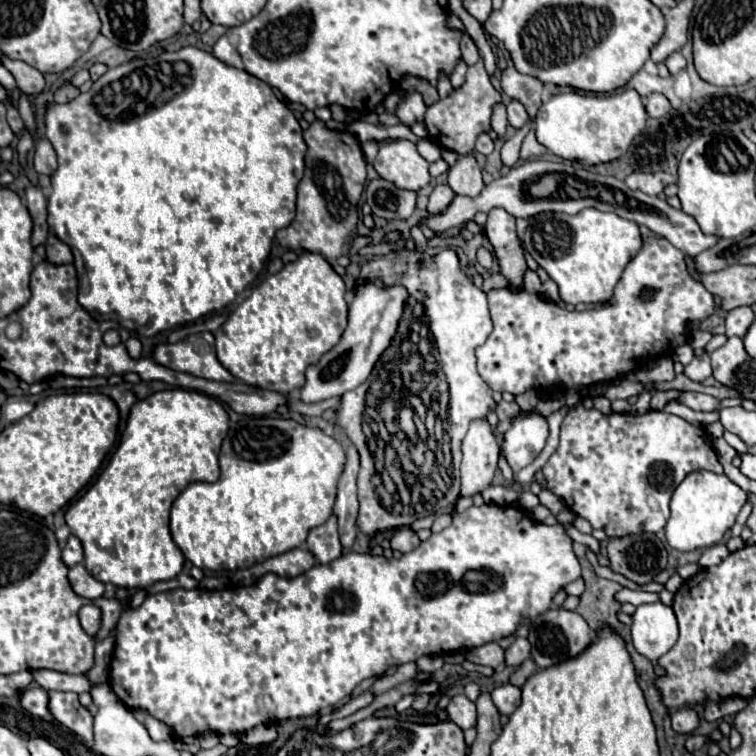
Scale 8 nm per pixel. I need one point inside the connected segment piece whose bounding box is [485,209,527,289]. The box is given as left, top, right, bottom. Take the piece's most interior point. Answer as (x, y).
(500, 227)

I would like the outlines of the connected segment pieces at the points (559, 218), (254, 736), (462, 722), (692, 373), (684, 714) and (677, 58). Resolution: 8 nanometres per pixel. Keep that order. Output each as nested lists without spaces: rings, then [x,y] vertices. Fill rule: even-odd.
[[[583,209],[575,215],[539,213],[529,219],[523,235],[525,249],[557,283],[559,295],[567,305],[609,301],[625,265],[641,249],[641,233],[633,221],[623,221],[615,213]]]
[[[267,723],[267,725],[257,725],[251,731],[239,735],[239,741],[241,743],[251,743],[251,745],[269,745],[277,737],[279,737],[279,733],[277,733],[275,725]]]
[[[455,695],[449,705],[447,705],[447,713],[449,713],[449,719],[459,725],[463,731],[473,727],[475,725],[475,719],[477,719],[477,713],[475,713],[475,703],[467,699],[467,695]]]
[[[697,355],[687,367],[685,367],[685,375],[693,381],[703,381],[707,377],[711,377],[711,363],[709,363],[709,355]]]
[[[683,707],[677,713],[673,713],[671,721],[673,721],[673,729],[677,733],[693,733],[699,727],[699,715],[691,707]]]
[[[675,51],[675,53],[671,53],[665,59],[665,65],[667,65],[667,69],[669,69],[671,75],[677,75],[681,69],[685,69],[685,59],[683,59],[683,55],[679,51]]]

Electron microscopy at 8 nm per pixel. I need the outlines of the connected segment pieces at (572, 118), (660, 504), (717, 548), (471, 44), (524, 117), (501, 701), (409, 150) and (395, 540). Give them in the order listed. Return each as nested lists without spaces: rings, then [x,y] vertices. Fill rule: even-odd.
[[[623,89],[611,95],[581,95],[569,91],[569,93],[553,95],[539,107],[535,115],[535,135],[541,145],[545,145],[549,151],[553,151],[555,155],[567,161],[579,161],[581,165],[597,165],[619,159],[629,149],[631,141],[643,131],[645,121],[647,121],[647,111],[643,107],[639,93],[633,89]]]
[[[577,405],[565,415],[561,423],[559,447],[543,465],[543,475],[547,477],[549,489],[561,497],[575,515],[587,519],[593,529],[603,529],[607,537],[661,531],[669,517],[671,495],[691,471],[723,473],[723,465],[719,463],[711,437],[705,433],[705,429],[663,411],[649,411],[643,417],[627,413],[603,415],[601,411],[585,409],[583,405]]]
[[[717,543],[717,545],[713,545],[713,547],[709,547],[709,549],[703,551],[703,555],[701,555],[701,559],[699,559],[699,565],[701,565],[701,567],[719,565],[719,563],[725,559],[725,553],[729,553],[727,545],[725,545],[725,543]]]
[[[463,33],[463,37],[461,37],[461,59],[467,65],[473,65],[479,59],[479,49],[477,49],[475,41],[467,33]]]
[[[511,101],[507,105],[507,119],[515,129],[519,129],[529,121],[529,115],[527,115],[527,109],[519,101]]]
[[[507,683],[507,685],[493,689],[491,697],[493,697],[493,703],[495,703],[495,707],[499,709],[501,715],[511,715],[521,703],[521,689]]]
[[[405,139],[395,143],[381,143],[373,167],[383,179],[399,185],[401,189],[419,191],[431,181],[427,171],[429,163],[419,155],[415,143]]]
[[[403,527],[399,529],[393,537],[391,537],[391,547],[401,551],[401,553],[407,553],[407,551],[413,551],[413,547],[417,547],[417,535],[415,531]]]

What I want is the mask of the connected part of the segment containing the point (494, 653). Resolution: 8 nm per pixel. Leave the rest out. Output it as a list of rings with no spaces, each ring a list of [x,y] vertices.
[[[487,643],[487,645],[481,645],[481,647],[475,647],[475,649],[467,651],[467,659],[471,663],[477,663],[477,665],[497,667],[497,665],[503,663],[505,651],[497,643]]]

